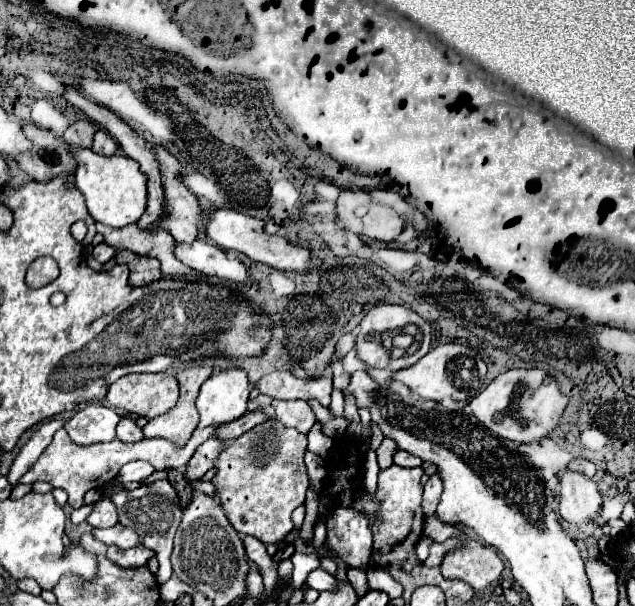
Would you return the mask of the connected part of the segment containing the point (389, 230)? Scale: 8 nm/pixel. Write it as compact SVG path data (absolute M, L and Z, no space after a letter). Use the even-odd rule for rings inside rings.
M342 190L338 196L338 202L336 202L336 216L344 224L344 230L350 230L358 236L364 234L366 238L374 238L374 240L382 240L382 242L394 240L404 228L402 216L398 216L388 206L380 206L380 204L372 202L364 190Z

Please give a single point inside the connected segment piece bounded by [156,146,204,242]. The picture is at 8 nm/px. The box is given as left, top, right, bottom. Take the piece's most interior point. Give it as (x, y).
(183, 217)

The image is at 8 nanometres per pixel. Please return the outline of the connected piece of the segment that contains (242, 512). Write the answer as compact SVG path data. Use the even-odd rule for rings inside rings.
M266 420L234 442L228 442L218 454L212 482L226 518L240 536L254 536L264 544L276 544L292 532L290 514L304 502L308 490L308 472L304 466L306 444L306 434L286 428L278 420ZM258 456L266 458L258 462Z

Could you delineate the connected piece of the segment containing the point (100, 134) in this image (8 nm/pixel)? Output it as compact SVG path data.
M98 130L94 134L94 142L92 142L90 150L96 154L102 154L102 156L112 156L112 154L116 154L118 144L114 142L114 138L106 130Z

